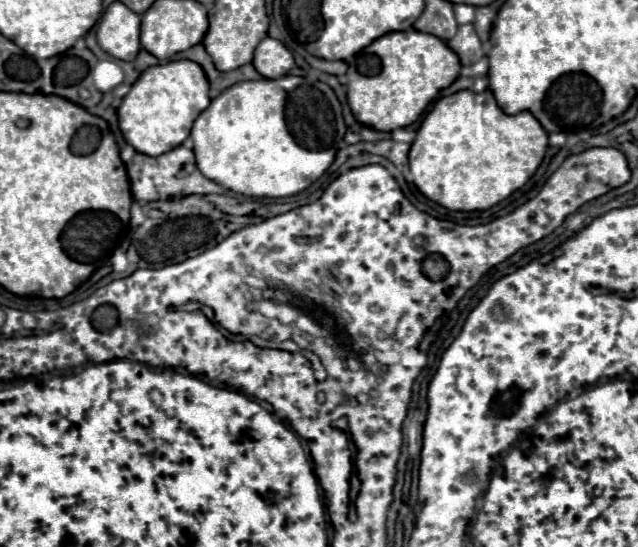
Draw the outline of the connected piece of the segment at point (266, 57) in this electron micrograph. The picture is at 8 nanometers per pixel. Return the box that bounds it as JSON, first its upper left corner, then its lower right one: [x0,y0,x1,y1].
[252,37,294,79]

